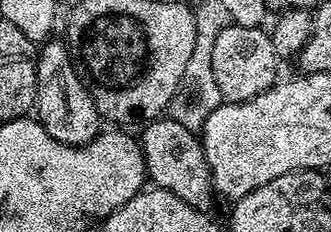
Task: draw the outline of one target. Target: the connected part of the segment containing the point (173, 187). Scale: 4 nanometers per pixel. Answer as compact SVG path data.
M161 117L151 120L140 136L147 178L157 187L164 188L182 201L202 212L209 212L214 200L212 174L206 161L201 138L182 125L179 118Z

